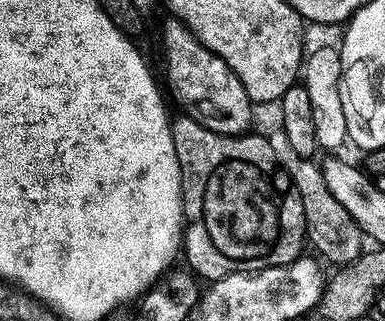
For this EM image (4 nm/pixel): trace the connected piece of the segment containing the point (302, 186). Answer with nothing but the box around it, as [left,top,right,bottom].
[268,129,364,265]

